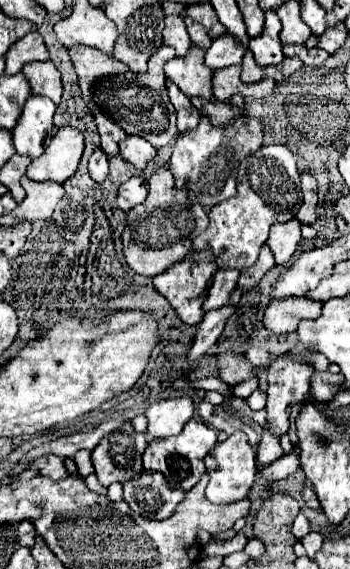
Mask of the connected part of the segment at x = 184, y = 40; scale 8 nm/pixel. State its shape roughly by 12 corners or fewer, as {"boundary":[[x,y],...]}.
{"boundary":[[166,16],[164,44],[184,56],[192,46],[184,16]]}

